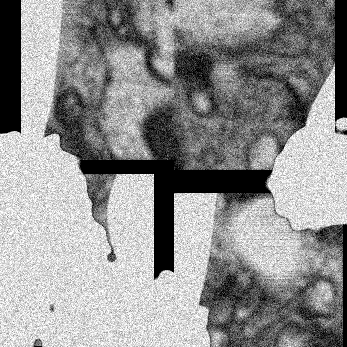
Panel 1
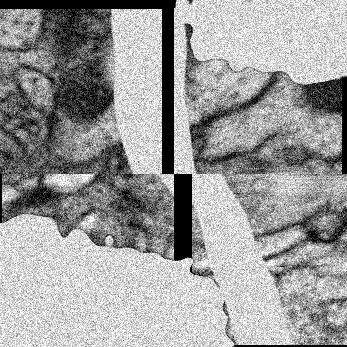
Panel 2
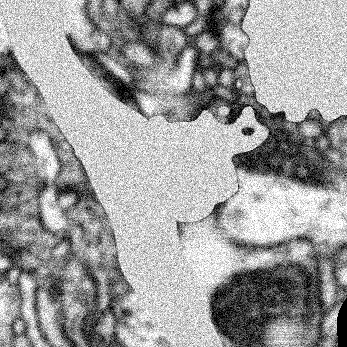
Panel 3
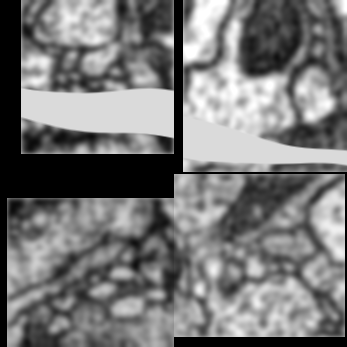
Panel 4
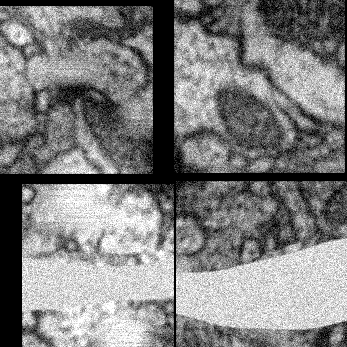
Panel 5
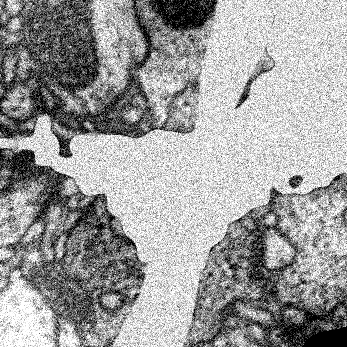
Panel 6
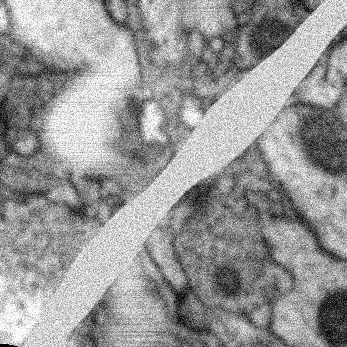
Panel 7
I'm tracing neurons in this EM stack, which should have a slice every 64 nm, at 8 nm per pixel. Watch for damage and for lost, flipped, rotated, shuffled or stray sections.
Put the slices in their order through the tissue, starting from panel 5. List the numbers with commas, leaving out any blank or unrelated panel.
5, 4, 6, 1, 3, 2, 7

